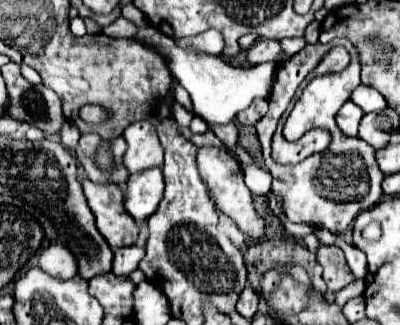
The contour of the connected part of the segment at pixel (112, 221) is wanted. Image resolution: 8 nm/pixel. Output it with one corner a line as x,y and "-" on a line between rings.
88,179
82,181
82,187
96,217
96,227
108,245
112,249
134,245
138,239
138,225
130,213
124,211
124,193
120,187
114,183
96,185

